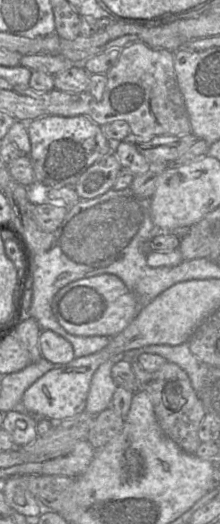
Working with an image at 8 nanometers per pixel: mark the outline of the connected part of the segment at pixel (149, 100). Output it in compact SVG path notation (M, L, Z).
M135 43L120 50L116 63L106 73L107 83L103 95L93 106L89 117L98 125L113 123L116 121L127 122L131 133L122 142L113 143L113 153L122 166L134 175L141 175L148 171L150 161L141 154L136 147L140 142L147 142L153 137L162 135L174 136L191 134L192 128L186 109L183 95L178 87L174 68L174 53L167 49L157 49L143 43Z

